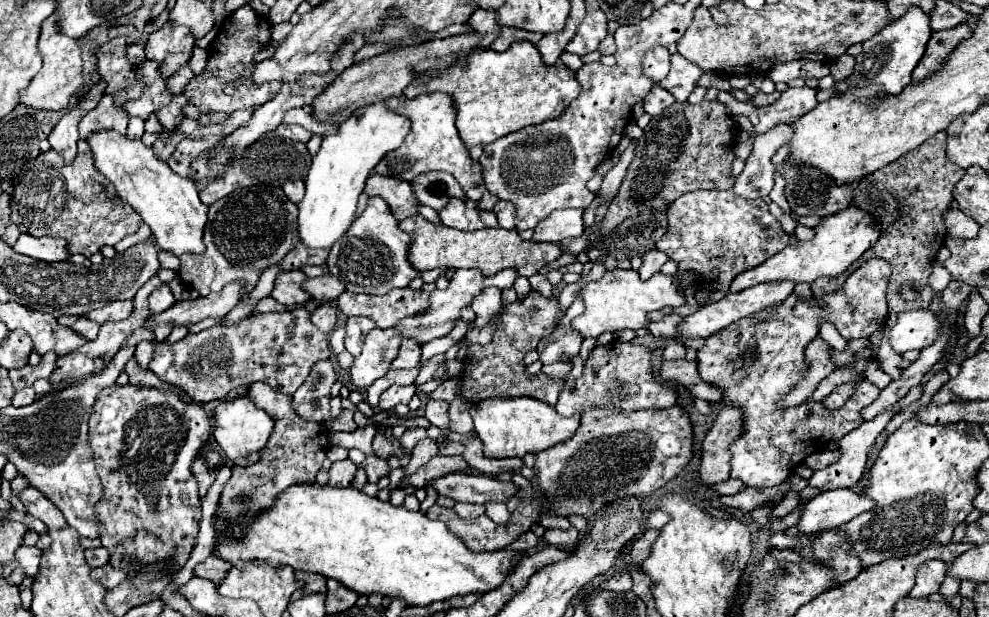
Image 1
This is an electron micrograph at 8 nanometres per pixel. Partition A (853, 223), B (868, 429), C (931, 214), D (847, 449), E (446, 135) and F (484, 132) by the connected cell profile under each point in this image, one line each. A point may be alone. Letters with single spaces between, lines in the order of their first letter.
A
B D
C
E
F

